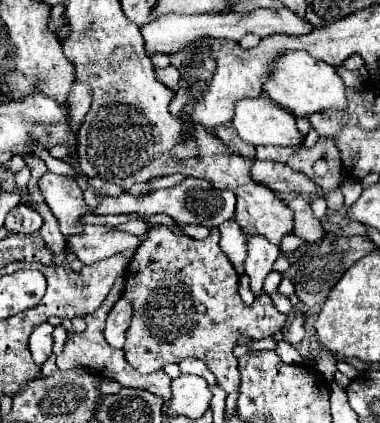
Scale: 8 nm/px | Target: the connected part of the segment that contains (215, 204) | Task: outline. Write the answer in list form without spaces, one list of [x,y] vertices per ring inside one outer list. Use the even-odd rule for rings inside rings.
[[[185,178],[181,184],[167,188],[167,190],[157,190],[151,192],[143,198],[135,198],[131,194],[121,194],[119,198],[103,198],[97,214],[131,214],[131,212],[143,212],[143,214],[167,214],[181,226],[185,224],[201,224],[207,228],[219,226],[235,216],[235,194],[229,190],[217,190],[213,188],[207,180],[197,180],[197,178]]]

